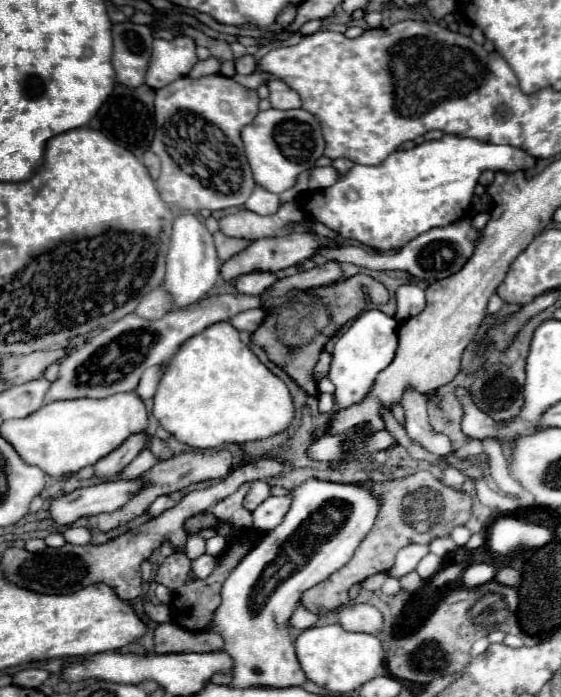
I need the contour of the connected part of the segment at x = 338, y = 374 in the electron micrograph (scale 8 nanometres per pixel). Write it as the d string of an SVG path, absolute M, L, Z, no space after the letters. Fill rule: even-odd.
M366 310L350 324L344 334L340 334L332 352L332 364L328 374L328 378L336 386L336 414L348 406L360 404L372 392L372 382L376 380L376 374L382 372L394 360L398 344L396 330L398 322L392 316L386 316L380 310Z

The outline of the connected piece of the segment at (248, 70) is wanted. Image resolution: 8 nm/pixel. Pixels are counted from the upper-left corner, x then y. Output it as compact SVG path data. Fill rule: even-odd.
M244 56L244 58L238 58L236 60L236 72L238 74L252 74L256 70L256 60L254 56Z

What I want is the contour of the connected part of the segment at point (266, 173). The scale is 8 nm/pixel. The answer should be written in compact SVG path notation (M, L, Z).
M266 110L258 112L252 124L242 130L244 150L252 168L256 184L262 188L282 194L292 188L298 174L310 170L316 160L324 154L324 138L318 120L306 110Z

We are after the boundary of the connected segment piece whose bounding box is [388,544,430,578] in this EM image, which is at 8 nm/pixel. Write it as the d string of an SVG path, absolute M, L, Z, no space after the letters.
M412 544L412 546L402 548L402 550L396 554L396 562L394 562L392 570L388 570L388 576L402 578L404 574L416 570L418 562L420 562L428 552L430 552L428 546L420 546L420 544Z

